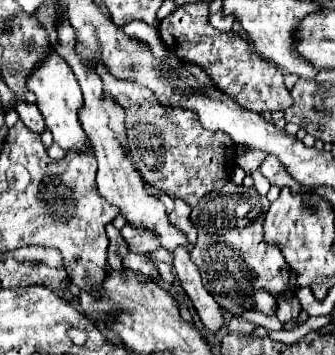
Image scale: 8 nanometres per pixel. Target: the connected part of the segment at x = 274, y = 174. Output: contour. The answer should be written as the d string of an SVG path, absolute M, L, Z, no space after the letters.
M267 154L267 158L263 160L263 164L259 166L259 172L275 186L283 188L283 186L289 186L293 192L299 192L303 186L297 182L297 180L291 180L289 172L283 168L283 164L279 164L279 160L271 154Z

